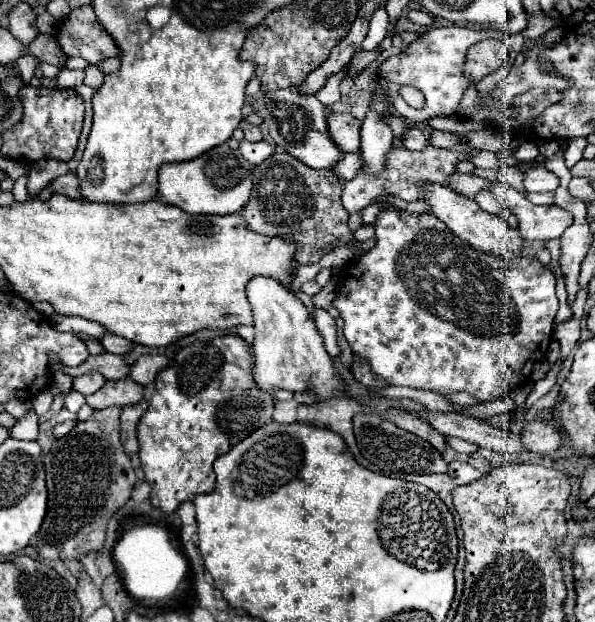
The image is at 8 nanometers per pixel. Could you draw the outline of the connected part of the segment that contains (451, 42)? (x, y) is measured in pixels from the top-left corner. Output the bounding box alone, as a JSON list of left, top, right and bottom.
[379,26,523,124]

